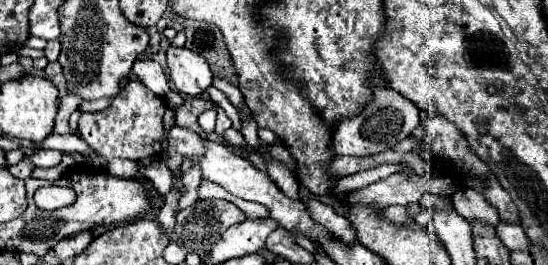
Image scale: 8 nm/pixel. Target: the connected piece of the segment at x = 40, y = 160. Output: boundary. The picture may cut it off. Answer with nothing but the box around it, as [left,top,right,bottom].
[29,149,61,167]

